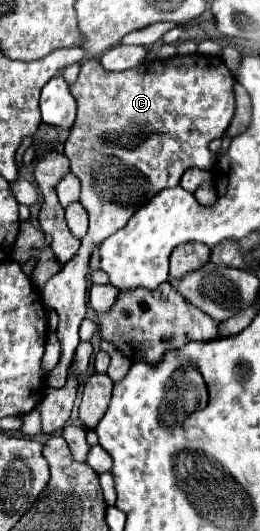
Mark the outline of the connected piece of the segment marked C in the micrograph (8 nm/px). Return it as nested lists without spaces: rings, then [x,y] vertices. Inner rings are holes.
[[[176,55],[166,61],[146,61],[144,65],[138,65],[136,69],[126,69],[124,73],[104,71],[100,61],[94,57],[80,63],[80,75],[70,85],[70,93],[78,103],[78,117],[68,141],[64,143],[64,155],[70,159],[70,173],[80,179],[80,203],[90,215],[90,229],[88,235],[82,239],[80,253],[42,287],[42,301],[48,307],[56,309],[60,317],[58,339],[62,343],[62,359],[50,371],[48,385],[66,383],[68,365],[80,343],[78,329],[86,317],[86,273],[92,247],[100,245],[106,237],[120,231],[130,221],[130,217],[148,203],[148,195],[152,199],[158,191],[166,187],[176,187],[186,169],[198,167],[208,171],[214,167],[214,155],[210,153],[208,143],[222,137],[234,117],[234,83],[236,79],[224,65],[224,61],[210,55]]]

